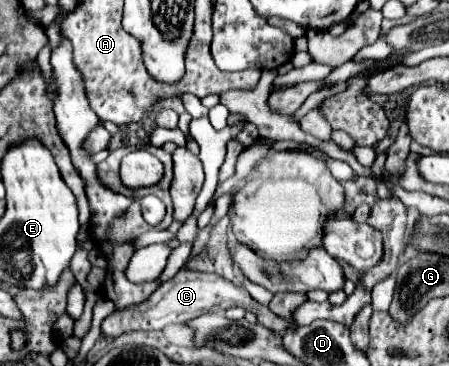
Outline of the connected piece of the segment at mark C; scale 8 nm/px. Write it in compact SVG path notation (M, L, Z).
M181 269L173 279L165 281L155 293L151 293L149 299L123 307L123 309L115 309L111 315L107 315L101 323L101 331L107 337L119 337L123 333L129 331L153 331L153 329L163 329L171 323L187 323L203 313L221 313L229 307L243 307L245 311L255 313L257 323L261 323L263 327L271 329L277 335L283 335L287 329L291 329L291 323L285 317L275 315L269 307L257 303L245 287L239 287L215 273L201 273L201 271L187 271Z

